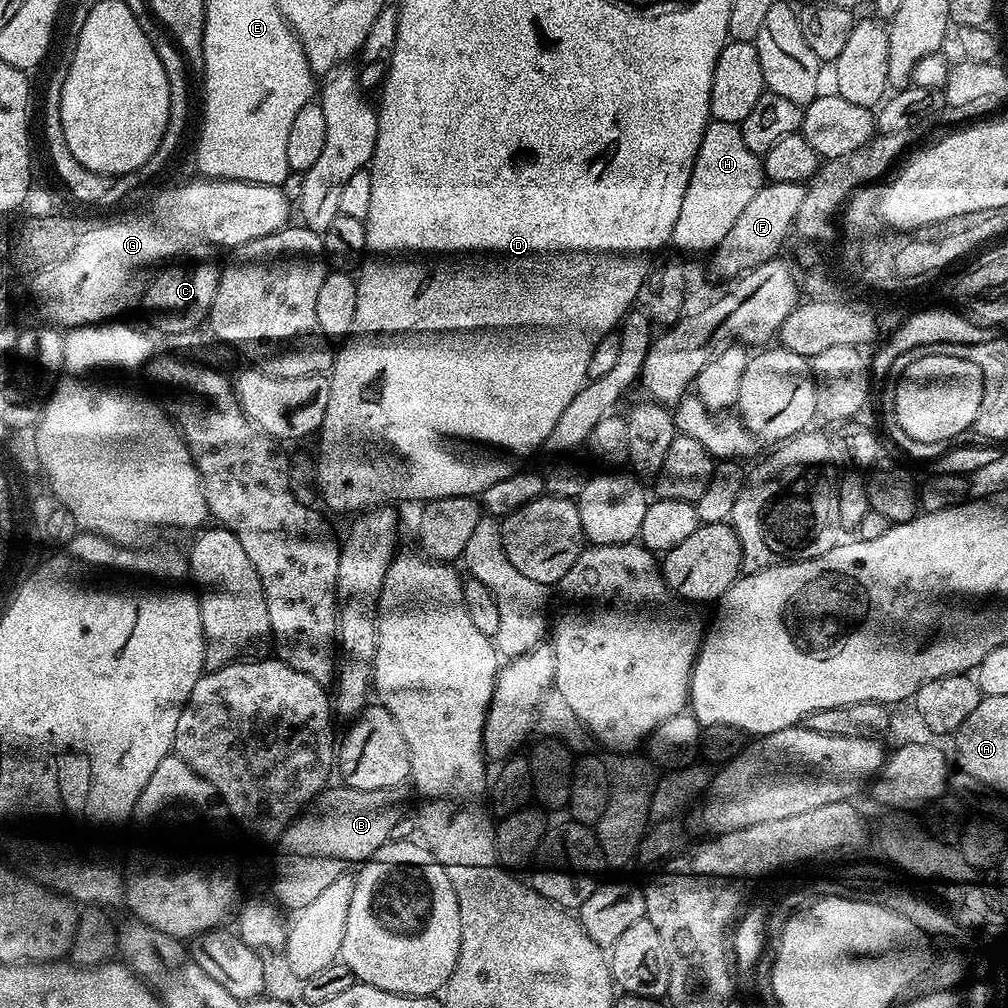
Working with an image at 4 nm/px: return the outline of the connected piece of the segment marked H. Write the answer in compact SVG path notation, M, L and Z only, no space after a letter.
M709 121L691 171L690 185L682 200L681 213L672 231L671 243L688 252L706 254L713 251L763 183L763 161L745 146L739 125Z

